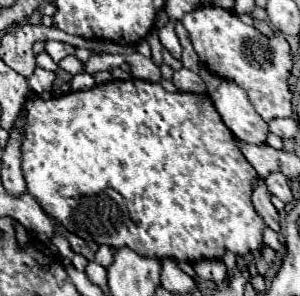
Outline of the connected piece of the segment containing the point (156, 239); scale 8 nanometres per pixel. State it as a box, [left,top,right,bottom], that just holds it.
[22,78,266,262]

